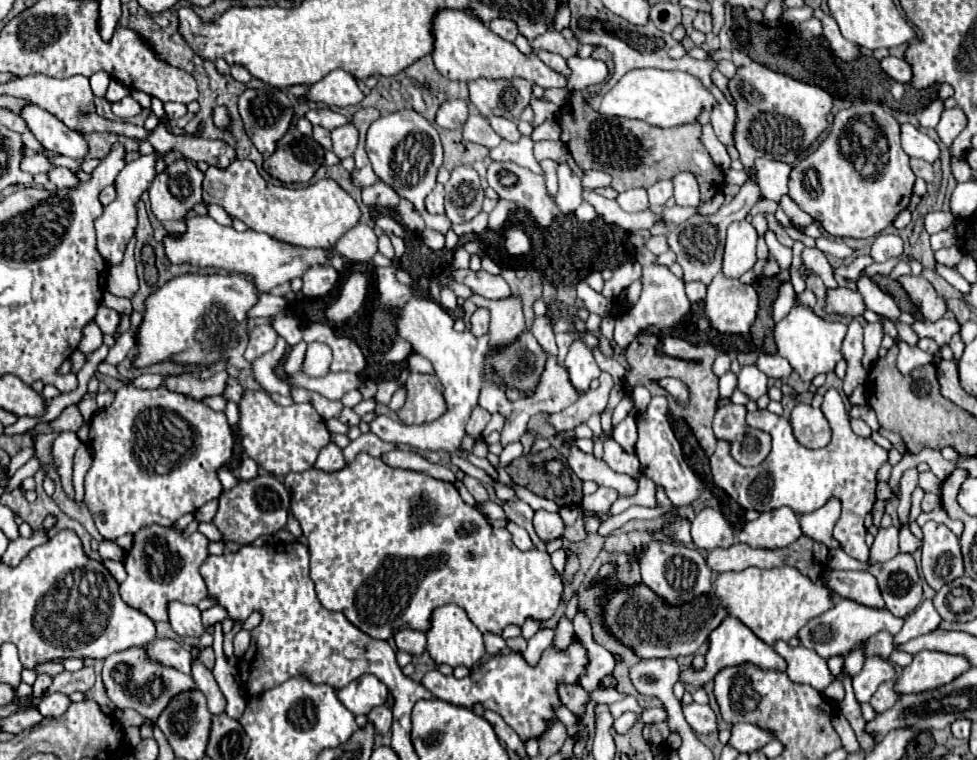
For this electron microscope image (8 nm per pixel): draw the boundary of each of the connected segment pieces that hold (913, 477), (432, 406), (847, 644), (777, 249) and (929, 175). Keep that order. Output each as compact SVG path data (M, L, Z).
M911 468L906 470L900 479L897 514L901 526L910 524L911 495L918 486L918 476L918 470Z
M412 373L408 377L408 399L402 409L398 409L398 419L406 425L420 425L438 419L446 411L446 403L442 397L442 385L434 375L424 375L424 373Z
M842 599L840 603L836 603L832 609L828 609L824 615L814 617L812 621L808 621L800 631L798 631L798 639L800 645L806 649L816 651L820 657L828 659L832 655L842 655L848 653L852 647L860 645L862 641L866 641L868 637L872 637L878 631L888 631L892 635L896 635L902 627L904 619L894 617L888 609L870 609L864 607L860 603L854 603L850 599Z
M770 231L766 233L766 245L768 245L768 249L770 249L770 257L774 257L782 269L790 267L790 263L792 263L792 249L790 249L790 247L784 247L784 245L776 239L776 235L770 233Z
M910 159L910 165L912 165L912 171L916 177L922 177L926 183L930 183L934 179L934 171L932 171L932 165L922 161L922 159Z

